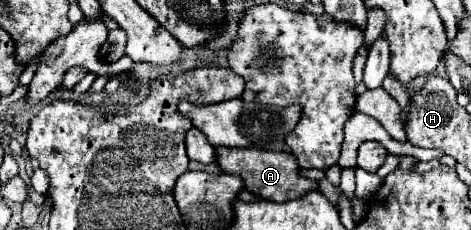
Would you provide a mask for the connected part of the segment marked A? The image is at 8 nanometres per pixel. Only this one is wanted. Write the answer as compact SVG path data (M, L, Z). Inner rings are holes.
M217 147L217 163L225 173L239 175L245 181L245 189L255 193L267 201L291 201L301 199L309 191L319 191L319 183L305 179L299 175L297 159L291 153L277 153L277 151L263 151L263 149L229 149Z

